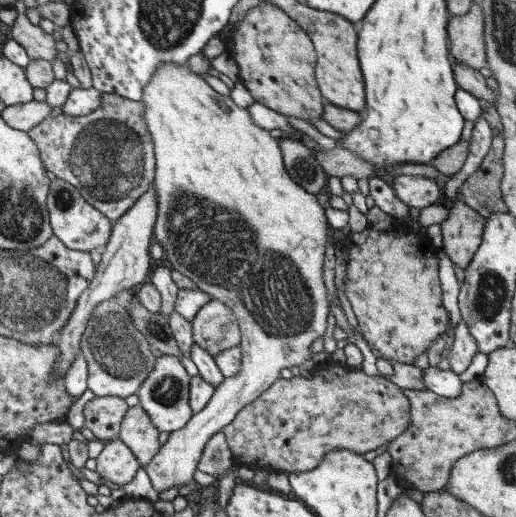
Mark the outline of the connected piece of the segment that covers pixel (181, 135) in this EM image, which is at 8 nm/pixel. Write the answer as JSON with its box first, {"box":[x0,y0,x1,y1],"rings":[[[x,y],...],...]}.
{"box":[141,62,331,493],"rings":[[[177,62],[160,63],[156,72],[148,81],[148,84],[142,89],[141,101],[145,106],[145,123],[151,139],[153,140],[153,151],[155,152],[155,179],[154,188],[157,194],[157,217],[153,226],[154,236],[161,244],[166,258],[172,263],[172,270],[184,274],[196,286],[198,290],[213,296],[213,299],[224,302],[236,322],[238,322],[241,334],[242,347],[242,366],[240,372],[231,378],[225,378],[220,385],[217,386],[214,395],[210,401],[199,413],[193,413],[192,418],[186,423],[184,428],[169,433],[168,440],[159,448],[159,451],[152,457],[152,460],[145,466],[145,471],[151,480],[151,485],[160,493],[174,486],[179,487],[188,483],[192,484],[194,472],[198,468],[203,450],[207,442],[212,438],[213,434],[221,431],[227,424],[230,424],[234,417],[248,404],[252,403],[260,394],[264,393],[272,384],[276,383],[280,376],[280,372],[284,368],[292,368],[292,366],[304,366],[304,368],[313,370],[315,364],[313,360],[313,352],[311,351],[312,342],[317,338],[326,334],[328,327],[328,317],[331,313],[328,306],[328,294],[323,276],[323,263],[325,258],[326,243],[331,241],[328,236],[326,227],[327,218],[325,209],[318,203],[315,194],[306,192],[299,184],[296,184],[283,163],[283,156],[279,141],[273,138],[269,131],[260,128],[251,117],[247,108],[238,107],[227,95],[219,94],[214,91],[204,78],[192,72],[189,67],[190,62],[178,64]]]}

